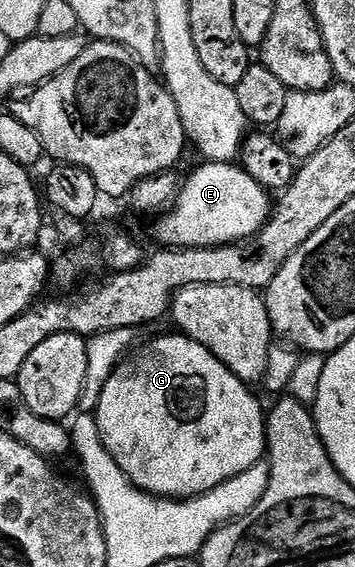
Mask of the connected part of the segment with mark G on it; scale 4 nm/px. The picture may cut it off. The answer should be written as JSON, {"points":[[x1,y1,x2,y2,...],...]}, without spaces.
{"points":[[179,332,171,333,165,338,157,336,143,343,139,348,133,349,117,365,116,371,110,376,110,380,106,380,106,384,100,388,100,399,94,413,98,432,102,436,102,444,106,448,106,452,110,452,110,456,114,456,118,468,122,468,125,476,139,490,154,494,157,498,183,500,185,498,197,498,200,494,218,488,218,484,238,476,238,472,246,472,246,468,250,468,255,462,259,462,265,457,266,410,260,407,259,400,252,395,253,387,249,383,238,380,238,376,234,376,234,372,230,372,230,368,226,368,226,364,222,364,222,360,218,360,218,356,214,356,206,348,202,348,202,344,184,337]]}

